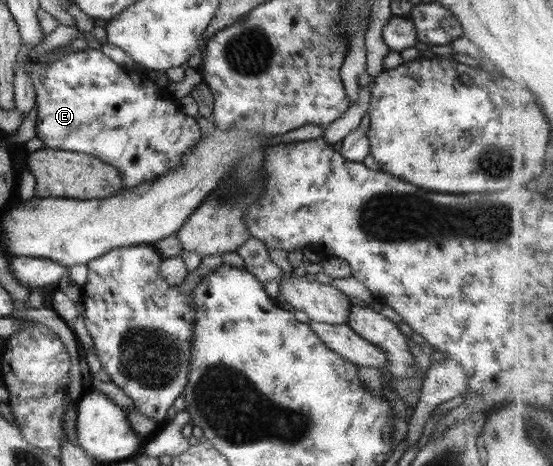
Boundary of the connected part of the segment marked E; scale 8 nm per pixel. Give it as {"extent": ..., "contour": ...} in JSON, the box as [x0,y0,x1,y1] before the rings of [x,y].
{"extent":[26,48,202,188],"contour":[[[88,48],[87,50],[71,50],[62,54],[60,58],[55,58],[53,61],[48,61],[43,63],[42,59],[28,61],[26,66],[26,73],[32,81],[32,87],[34,87],[35,92],[35,104],[36,104],[36,138],[41,140],[45,148],[55,149],[55,150],[68,150],[72,153],[90,154],[95,158],[106,162],[118,169],[123,180],[123,188],[134,188],[139,184],[144,184],[145,182],[153,181],[156,178],[160,178],[164,174],[168,174],[175,166],[178,166],[186,157],[186,153],[200,141],[202,132],[200,131],[200,126],[196,117],[188,116],[179,105],[179,101],[172,97],[170,92],[165,89],[160,89],[158,86],[149,79],[146,71],[129,69],[124,67],[112,59],[105,56],[101,50],[93,50]]]}

